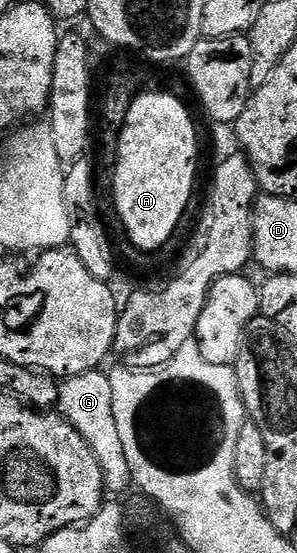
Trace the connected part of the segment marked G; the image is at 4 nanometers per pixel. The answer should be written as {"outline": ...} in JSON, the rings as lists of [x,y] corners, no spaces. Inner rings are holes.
{"outline":[[[97,370],[67,377],[60,384],[58,412],[72,423],[82,438],[86,438],[90,450],[94,450],[102,466],[105,489],[109,493],[131,489],[130,462],[126,462],[126,450],[122,450],[122,437],[118,435],[118,425],[114,422],[114,390],[110,390],[108,372]]]}

